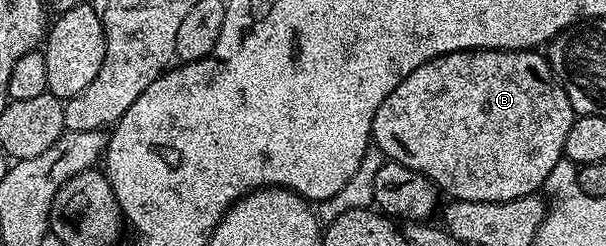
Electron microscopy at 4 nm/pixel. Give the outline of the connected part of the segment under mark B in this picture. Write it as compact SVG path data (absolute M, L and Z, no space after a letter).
M466 49L460 53L447 53L443 57L417 67L417 71L410 73L388 95L385 103L377 107L377 115L373 119L371 128L371 140L374 148L379 149L384 158L401 163L415 173L425 175L448 198L477 203L505 203L538 194L544 188L549 171L553 171L553 167L557 167L557 163L564 160L565 135L569 135L569 127L573 127L576 116L574 107L569 103L569 95L565 95L563 85L555 78L555 73L551 69L551 62L542 52L533 49Z

